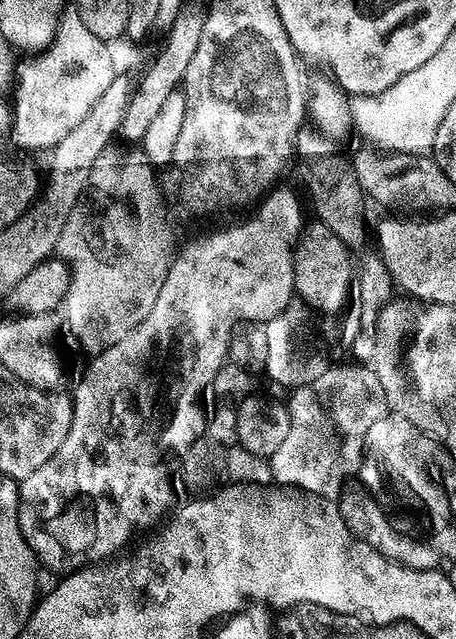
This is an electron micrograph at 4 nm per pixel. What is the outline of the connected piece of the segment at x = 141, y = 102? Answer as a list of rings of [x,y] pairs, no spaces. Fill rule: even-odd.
[[[176,22],[175,26],[166,32],[167,40],[163,43],[163,48],[159,51],[159,56],[152,58],[141,75],[136,91],[129,101],[128,108],[125,109],[125,117],[121,120],[118,134],[127,139],[141,141],[145,137],[149,125],[155,120],[157,112],[161,109],[161,104],[165,102],[165,97],[169,93],[180,90],[185,69],[189,69],[189,61],[193,61],[193,53],[197,53],[197,41],[199,40],[200,24]]]

